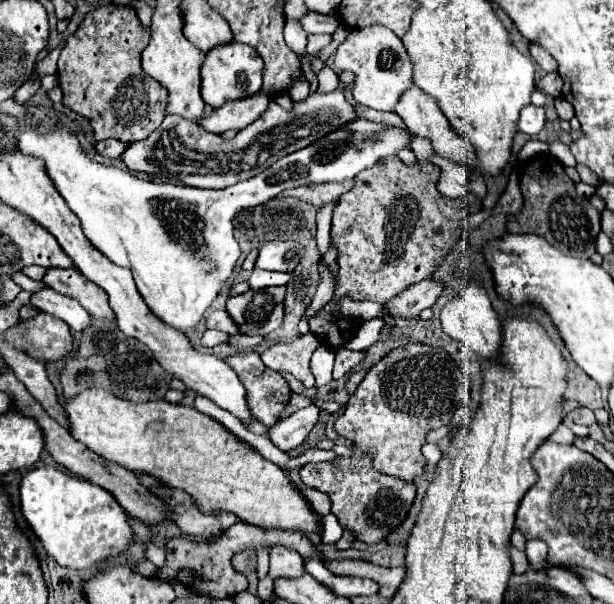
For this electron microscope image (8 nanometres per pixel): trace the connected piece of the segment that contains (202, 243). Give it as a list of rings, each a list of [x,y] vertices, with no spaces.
[[[355,118],[341,126],[339,130],[319,138],[317,142],[305,146],[299,152],[293,152],[291,156],[283,156],[277,160],[271,168],[263,170],[261,174],[243,180],[235,186],[223,188],[223,190],[205,190],[205,188],[193,188],[173,182],[147,182],[137,176],[131,176],[129,172],[105,166],[95,160],[91,160],[85,150],[79,144],[79,138],[75,132],[63,126],[55,126],[47,132],[37,130],[25,130],[17,136],[18,148],[31,158],[41,158],[45,162],[45,172],[53,180],[57,192],[69,206],[69,210],[79,218],[83,234],[87,240],[105,254],[113,264],[129,268],[133,272],[133,280],[137,284],[139,294],[151,308],[151,312],[165,324],[173,326],[175,330],[189,334],[197,328],[197,324],[205,318],[207,308],[213,304],[213,300],[219,296],[223,284],[229,280],[239,256],[241,248],[231,232],[231,218],[243,208],[243,206],[259,206],[267,200],[275,198],[283,190],[299,188],[307,184],[325,184],[325,182],[343,182],[353,180],[359,172],[375,166],[383,158],[397,156],[399,150],[409,148],[413,140],[413,134],[407,128],[395,128],[391,124],[383,122],[371,122],[367,118]]]

